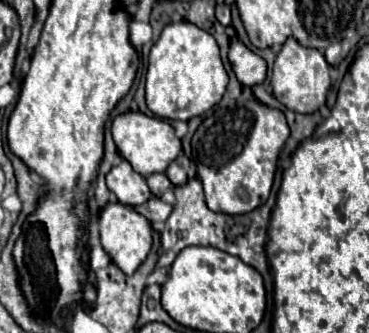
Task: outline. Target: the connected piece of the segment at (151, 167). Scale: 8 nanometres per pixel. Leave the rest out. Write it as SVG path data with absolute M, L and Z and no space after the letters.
M126 112L116 116L112 122L112 138L118 146L120 156L128 160L138 174L144 174L144 178L154 172L164 172L168 164L174 162L182 152L182 144L176 138L170 122L156 116L146 116L142 112Z

